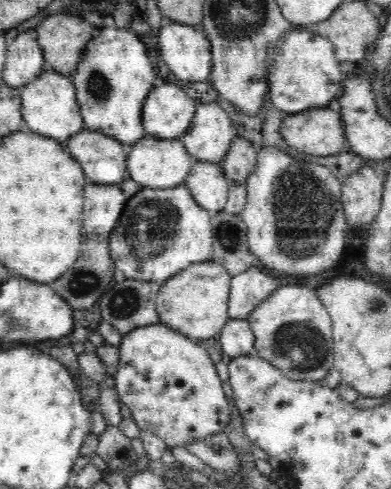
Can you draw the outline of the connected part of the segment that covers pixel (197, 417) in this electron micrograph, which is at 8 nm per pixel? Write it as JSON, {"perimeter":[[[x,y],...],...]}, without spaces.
{"perimeter":[[[158,322],[124,335],[118,348],[120,358],[115,389],[119,400],[130,409],[132,419],[141,431],[155,434],[166,443],[168,449],[185,447],[192,439],[224,433],[230,422],[232,408],[223,392],[215,363],[210,359],[207,349],[198,345],[196,340]]]}

